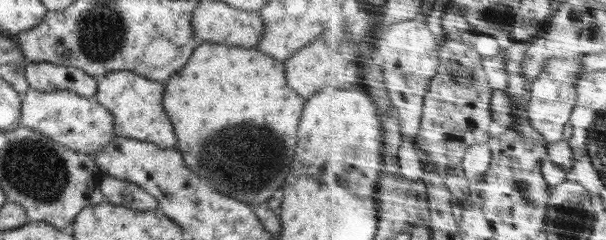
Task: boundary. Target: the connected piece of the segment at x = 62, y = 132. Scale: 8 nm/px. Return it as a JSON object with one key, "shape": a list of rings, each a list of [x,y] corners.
{"shape":[[[33,88],[21,97],[20,125],[38,131],[68,149],[92,156],[103,151],[103,147],[117,137],[113,131],[115,118],[95,97],[81,97],[69,90],[41,92]]]}

